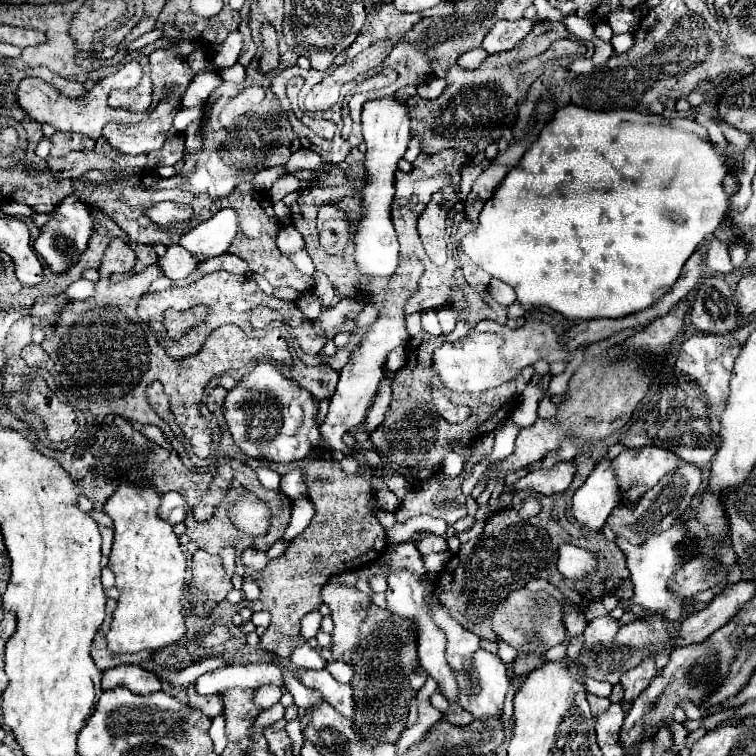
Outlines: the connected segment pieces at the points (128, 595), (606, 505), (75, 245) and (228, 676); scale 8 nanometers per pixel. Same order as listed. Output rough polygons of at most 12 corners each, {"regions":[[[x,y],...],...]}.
{"regions":[[[122,480],[108,648],[186,636],[186,558],[152,484]],[[612,460],[574,492],[572,516],[602,530],[620,500]],[[76,196],[56,206],[36,252],[56,274],[86,250],[94,218]],[[230,664],[192,684],[198,694],[282,686],[274,664]]]}

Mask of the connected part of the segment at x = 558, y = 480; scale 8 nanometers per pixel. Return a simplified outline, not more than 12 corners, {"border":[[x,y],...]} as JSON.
{"border":[[572,462],[538,468],[502,492],[532,490],[550,496],[564,492],[574,478]]}

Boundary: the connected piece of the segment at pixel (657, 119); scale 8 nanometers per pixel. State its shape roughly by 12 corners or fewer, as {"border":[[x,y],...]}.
{"border":[[560,106],[462,238],[524,308],[650,308],[740,170]]}

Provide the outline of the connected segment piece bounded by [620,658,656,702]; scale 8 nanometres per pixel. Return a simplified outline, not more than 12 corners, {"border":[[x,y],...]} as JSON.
{"border":[[652,658],[622,676],[624,700],[632,702],[656,676]]}

